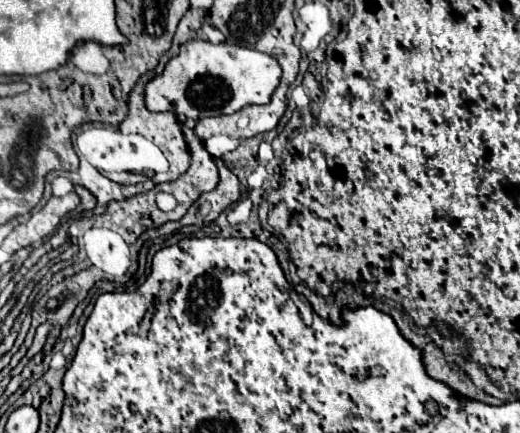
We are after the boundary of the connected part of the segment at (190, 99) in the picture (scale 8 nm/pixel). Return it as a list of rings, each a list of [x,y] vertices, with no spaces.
[[[189,39],[179,47],[179,55],[173,57],[165,71],[147,83],[145,87],[145,105],[151,111],[171,111],[175,115],[185,115],[189,119],[201,119],[201,117],[215,117],[215,115],[229,115],[235,113],[247,105],[267,105],[271,101],[273,91],[279,85],[281,79],[281,65],[275,61],[275,57],[241,47],[241,45],[229,45],[229,43],[211,43],[203,39]]]

